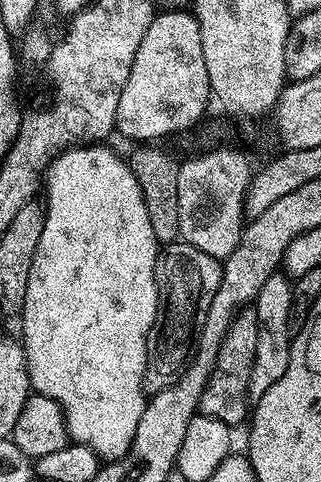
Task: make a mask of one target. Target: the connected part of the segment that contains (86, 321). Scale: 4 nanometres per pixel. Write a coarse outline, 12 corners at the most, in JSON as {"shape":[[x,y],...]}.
{"shape":[[98,142],[44,173],[20,317],[31,389],[125,456],[160,245]]}

